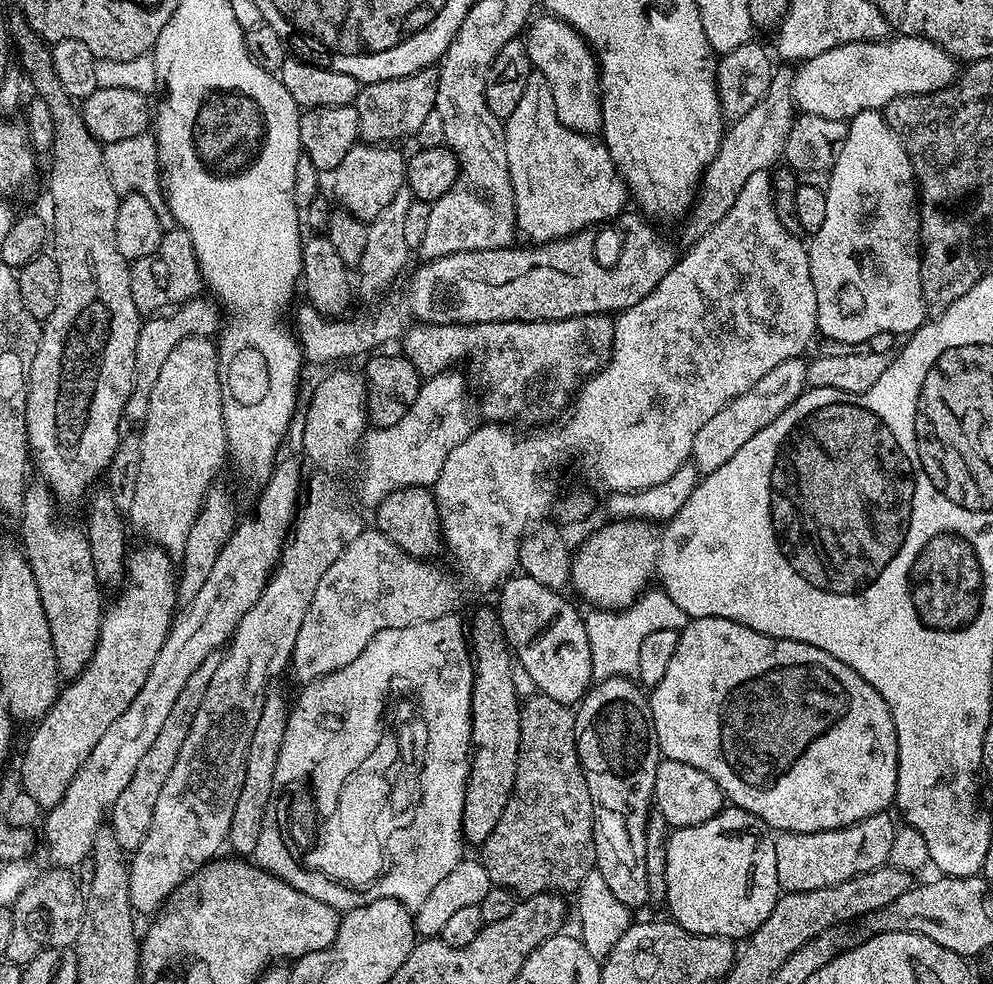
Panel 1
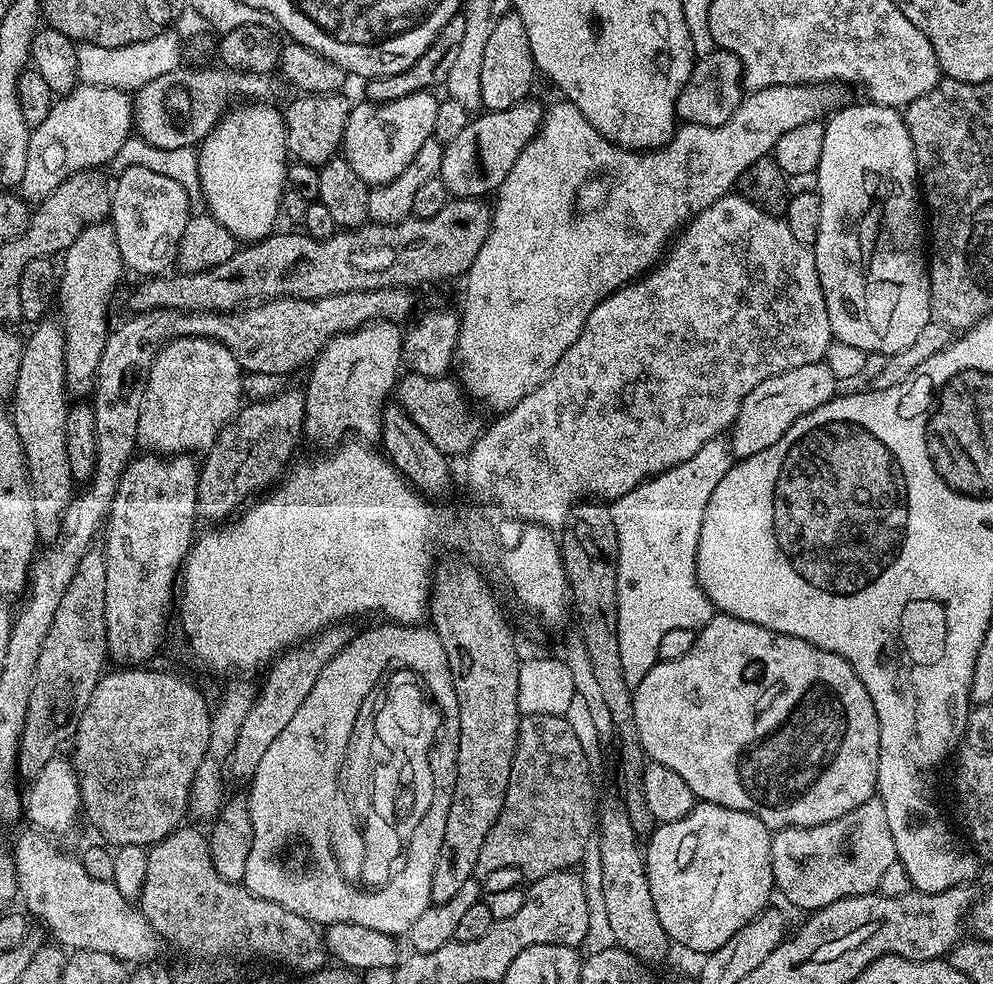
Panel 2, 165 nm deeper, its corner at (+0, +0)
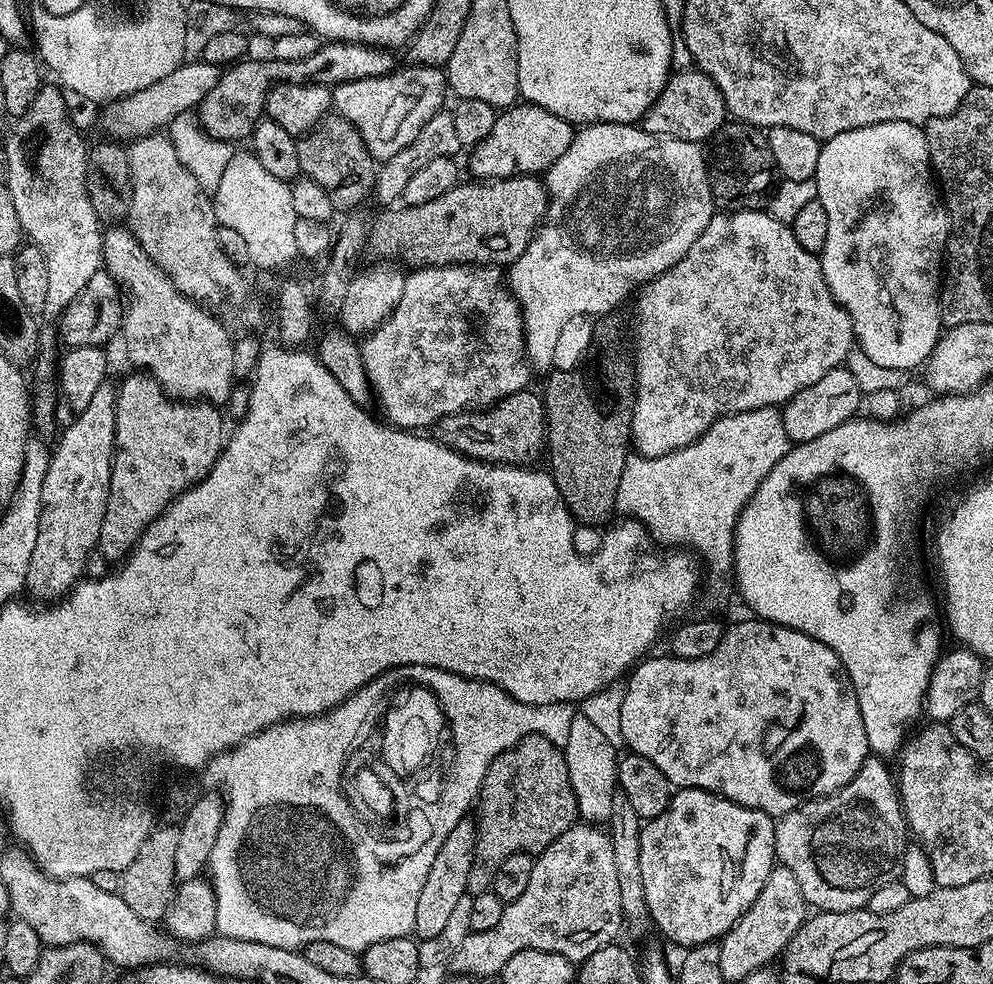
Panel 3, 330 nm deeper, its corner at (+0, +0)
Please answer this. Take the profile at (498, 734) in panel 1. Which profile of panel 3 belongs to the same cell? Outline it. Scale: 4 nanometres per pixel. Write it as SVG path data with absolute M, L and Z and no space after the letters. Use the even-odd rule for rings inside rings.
M465 818L446 834L446 842L438 846L430 874L426 874L426 882L422 885L422 894L418 897L418 907L414 914L414 936L417 941L435 938L446 927L454 906L468 892L470 866L476 860L476 825L471 819Z

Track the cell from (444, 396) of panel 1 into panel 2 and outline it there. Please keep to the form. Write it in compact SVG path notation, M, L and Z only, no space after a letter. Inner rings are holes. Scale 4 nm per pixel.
M819 84L770 86L766 90L753 92L741 100L736 113L722 126L711 128L710 126L681 123L677 127L676 133L672 135L672 141L669 144L662 148L653 148L643 152L631 152L630 149L607 140L597 128L590 126L590 122L586 122L586 118L581 116L578 110L578 106L567 102L552 105L549 103L545 107L544 120L540 124L540 129L536 131L536 137L529 142L526 150L522 150L522 154L518 154L518 162L514 162L514 166L510 166L510 174L506 174L506 178L495 193L496 204L494 203L492 208L490 234L486 238L482 250L478 250L478 258L474 258L474 266L470 266L470 270L462 280L464 283L464 312L459 313L460 333L456 339L455 359L458 361L458 368L460 364L458 380L463 391L473 401L476 399L478 403L493 408L493 413L496 414L503 414L518 402L522 402L522 398L526 398L526 394L533 392L547 378L550 370L554 370L558 358L562 358L562 354L566 354L570 350L570 346L574 346L578 334L582 334L582 330L586 326L586 318L590 318L590 310L594 310L594 306L598 306L598 302L605 300L612 292L616 292L624 285L643 277L665 255L664 243L668 239L671 241L691 221L693 216L700 215L711 204L729 195L737 187L746 166L754 166L754 162L758 162L758 158L769 155L775 149L778 138L782 138L782 134L794 130L794 126L802 126L802 122L820 120L837 103L837 101L835 102L836 96L830 89L831 87L822 87Z

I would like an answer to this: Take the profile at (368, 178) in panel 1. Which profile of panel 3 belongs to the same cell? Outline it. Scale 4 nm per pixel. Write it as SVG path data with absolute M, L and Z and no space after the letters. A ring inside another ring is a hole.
M425 64L400 66L390 74L342 82L332 88L332 107L335 115L344 116L362 134L366 150L372 159L383 162L394 158L398 150L406 150L418 130L445 107L446 72L443 67L427 68Z

